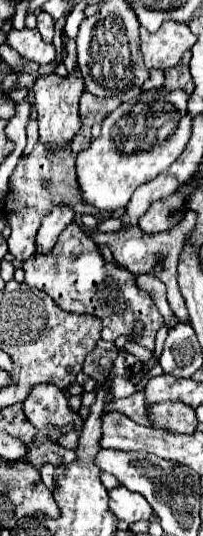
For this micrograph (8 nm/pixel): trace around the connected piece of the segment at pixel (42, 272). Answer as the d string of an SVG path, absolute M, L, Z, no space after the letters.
M77 223L67 225L61 233L57 245L49 255L31 257L31 261L23 263L25 283L37 287L51 295L51 299L65 311L75 313L91 313L103 317L103 339L115 341L119 335L131 333L131 325L139 319L147 325L147 337L143 337L143 347L151 349L155 345L155 333L163 325L163 315L157 311L149 293L135 285L135 275L117 263L107 263L93 243Z

